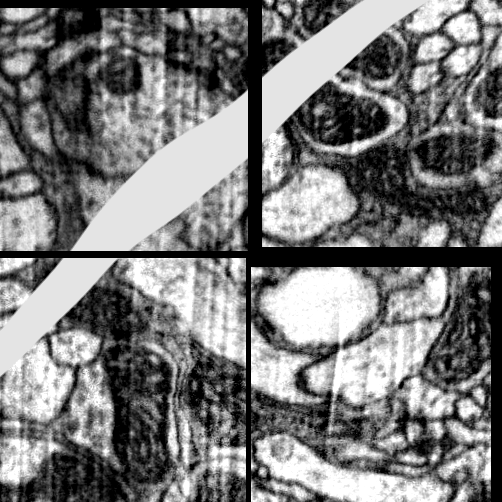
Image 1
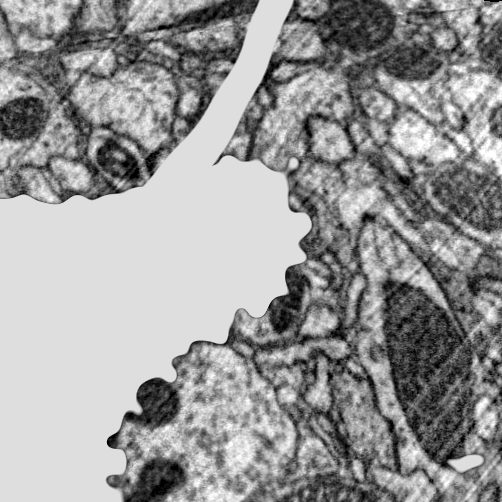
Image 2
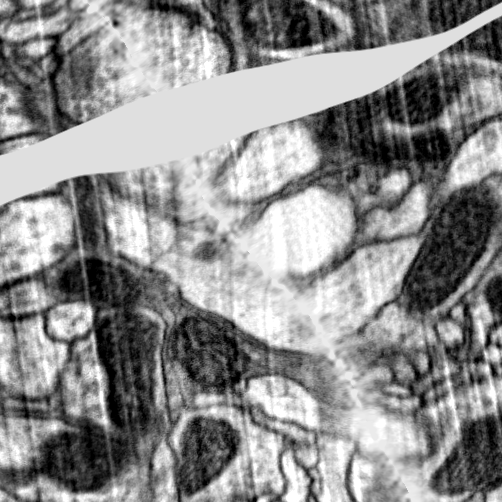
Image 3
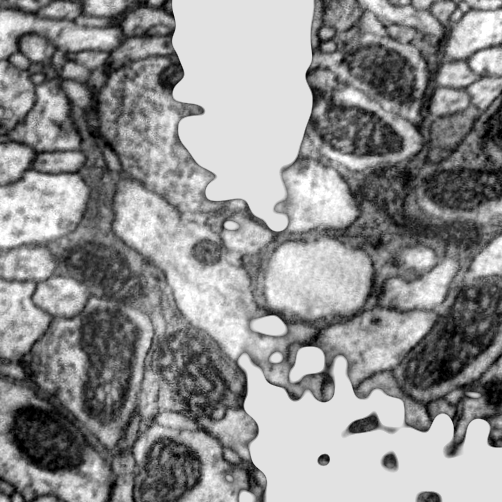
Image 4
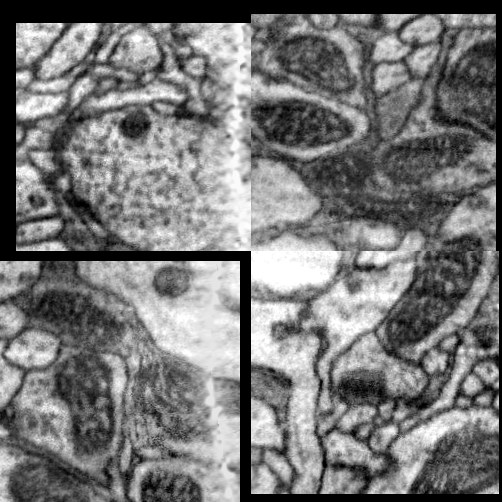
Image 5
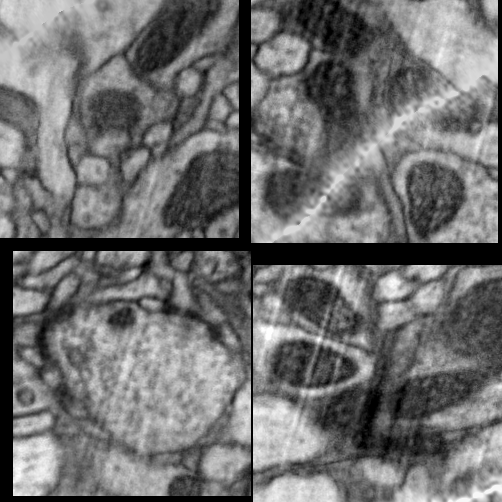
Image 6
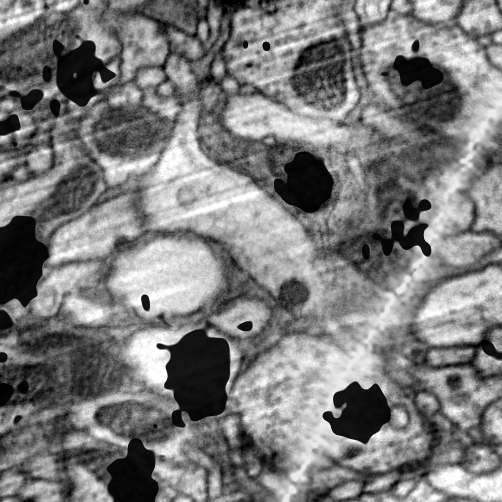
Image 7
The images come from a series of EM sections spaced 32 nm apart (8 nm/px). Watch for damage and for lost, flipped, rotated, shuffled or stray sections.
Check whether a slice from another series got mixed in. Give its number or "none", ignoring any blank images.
2

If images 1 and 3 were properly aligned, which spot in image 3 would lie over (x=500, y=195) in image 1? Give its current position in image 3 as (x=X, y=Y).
(x=460, y=141)

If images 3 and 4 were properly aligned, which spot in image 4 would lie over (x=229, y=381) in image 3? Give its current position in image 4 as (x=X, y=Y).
(x=207, y=409)

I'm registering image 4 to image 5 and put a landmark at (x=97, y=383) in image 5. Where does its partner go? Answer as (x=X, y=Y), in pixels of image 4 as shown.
(x=119, y=340)

